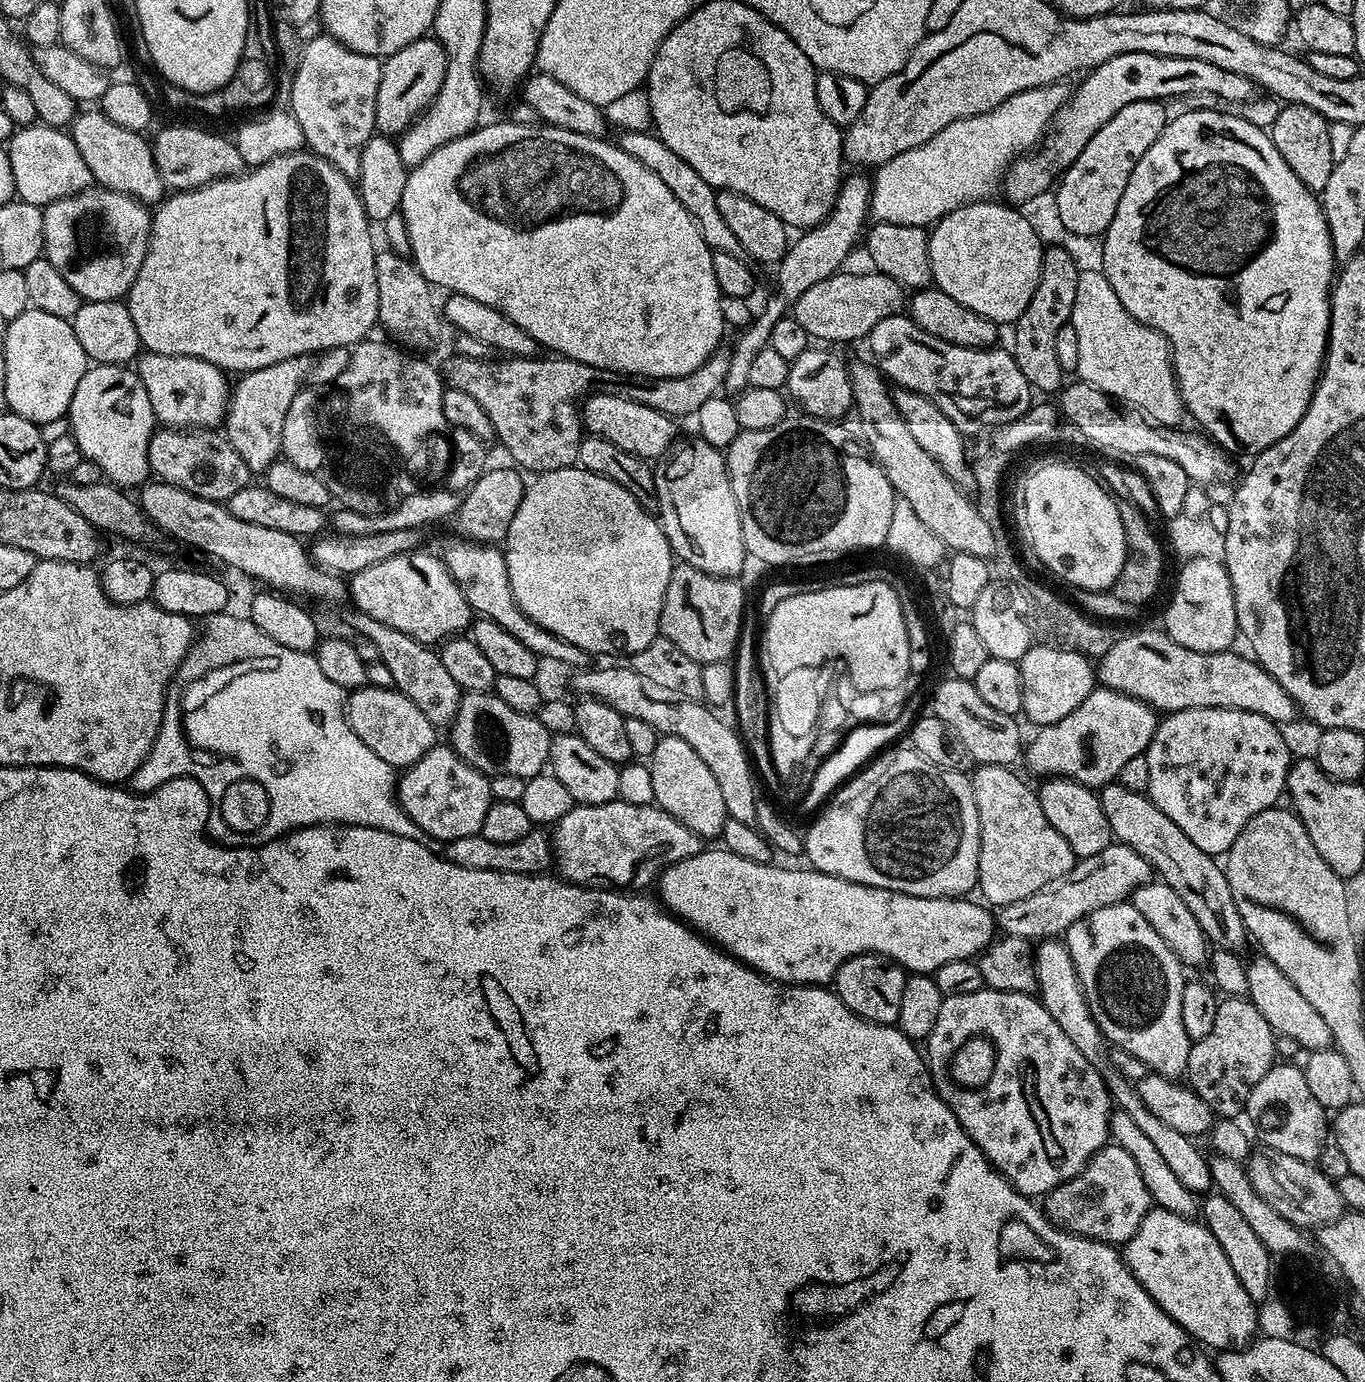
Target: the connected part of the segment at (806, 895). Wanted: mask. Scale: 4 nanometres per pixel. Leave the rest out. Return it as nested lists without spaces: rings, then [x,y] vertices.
[[[723,846],[705,847],[698,854],[671,864],[659,873],[658,900],[677,920],[696,929],[735,960],[779,984],[827,985],[835,981],[842,962],[865,954],[890,958],[908,974],[934,974],[938,966],[946,966],[946,962],[979,957],[998,932],[995,915],[991,911],[988,913],[989,909],[983,903],[975,904],[972,898],[922,898],[850,882],[808,866],[775,868],[774,865],[738,858],[738,854]]]

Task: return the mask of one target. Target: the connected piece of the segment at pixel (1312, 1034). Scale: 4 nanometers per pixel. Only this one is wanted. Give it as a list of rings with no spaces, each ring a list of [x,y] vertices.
[[[1263,954],[1257,955],[1257,960],[1249,959],[1246,964],[1246,982],[1247,999],[1252,1001],[1258,1014],[1270,1022],[1273,1032],[1281,1037],[1293,1036],[1304,1050],[1333,1047],[1332,1031],[1330,1026],[1326,1026],[1322,1014],[1318,1014],[1318,1010],[1314,1010],[1314,1006],[1302,998],[1298,986],[1294,986],[1294,982],[1290,982],[1290,978],[1286,978],[1286,974],[1274,966],[1274,962],[1270,962]]]

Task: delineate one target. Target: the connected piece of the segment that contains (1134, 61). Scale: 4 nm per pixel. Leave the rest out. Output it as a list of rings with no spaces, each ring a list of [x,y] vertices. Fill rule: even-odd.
[[[1118,54],[1110,62],[1092,69],[1083,77],[1077,88],[1071,89],[1068,101],[1056,111],[1056,116],[1042,141],[1035,150],[1017,156],[1004,171],[1002,181],[1003,199],[1012,206],[1024,206],[1027,200],[1036,200],[1044,191],[1057,183],[1058,177],[1072,165],[1074,158],[1082,154],[1082,146],[1130,102],[1158,100],[1168,102],[1171,96],[1211,96],[1217,101],[1240,104],[1248,100],[1254,91],[1250,78],[1222,70],[1214,62],[1202,62],[1202,58],[1170,58],[1162,54]]]

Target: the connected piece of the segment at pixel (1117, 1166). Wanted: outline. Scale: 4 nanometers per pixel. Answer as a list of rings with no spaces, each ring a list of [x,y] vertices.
[[[1109,1142],[1092,1155],[1078,1175],[1043,1197],[1042,1211],[1057,1228],[1063,1228],[1074,1236],[1087,1236],[1089,1240],[1123,1246],[1138,1230],[1142,1218],[1153,1204],[1146,1182],[1142,1182],[1138,1162],[1130,1158],[1125,1148]]]

